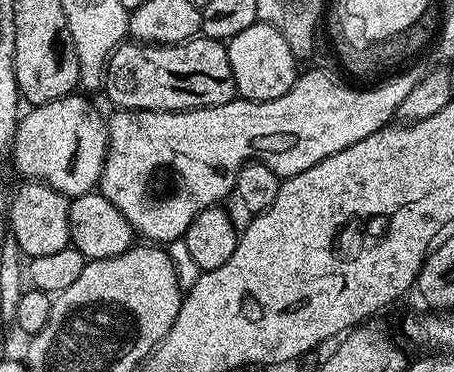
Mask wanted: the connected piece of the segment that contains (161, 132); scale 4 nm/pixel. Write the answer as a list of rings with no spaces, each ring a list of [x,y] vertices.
[[[401,70],[396,74],[386,75],[380,81],[382,84],[378,88],[361,89],[348,88],[347,85],[340,84],[337,80],[332,80],[325,72],[302,71],[294,82],[293,88],[287,90],[287,94],[283,94],[283,98],[275,98],[274,100],[242,100],[235,98],[229,104],[220,104],[219,106],[211,106],[210,108],[189,108],[185,112],[114,111],[112,113],[114,116],[112,117],[110,115],[107,120],[109,125],[109,145],[107,146],[107,154],[103,162],[103,170],[101,171],[99,191],[101,195],[109,199],[111,206],[115,206],[115,210],[119,210],[119,214],[123,214],[123,218],[127,218],[127,222],[138,237],[146,236],[149,239],[146,241],[156,242],[161,246],[168,245],[170,242],[180,240],[184,237],[187,226],[191,226],[191,222],[204,208],[212,208],[220,205],[222,203],[221,199],[228,192],[230,195],[236,189],[237,175],[244,164],[260,162],[266,164],[278,178],[288,178],[295,174],[303,174],[303,170],[311,170],[311,166],[323,162],[323,158],[327,158],[331,154],[339,154],[339,150],[347,150],[347,146],[355,146],[355,142],[363,142],[363,138],[367,138],[371,134],[378,132],[381,128],[386,127],[396,117],[397,108],[403,102],[403,98],[407,98],[407,94],[411,94],[411,90],[415,90],[415,86],[417,85],[419,79],[418,73],[415,74],[405,71],[409,70]]]

